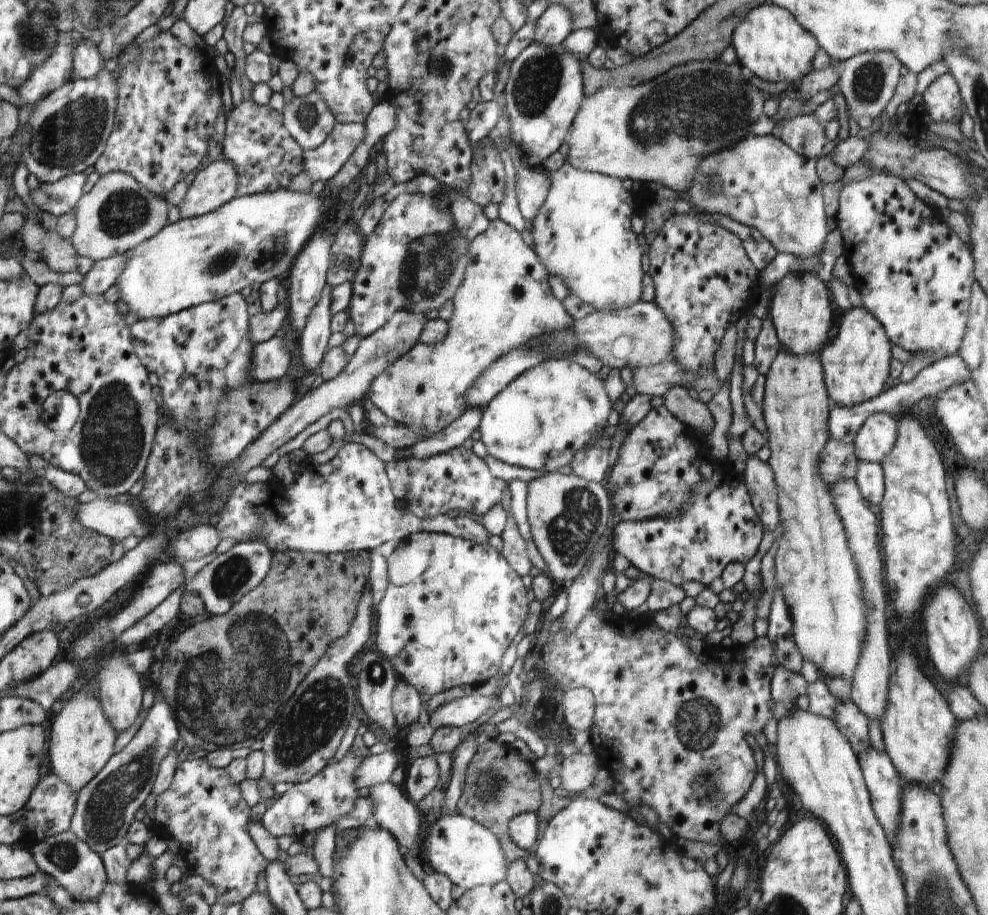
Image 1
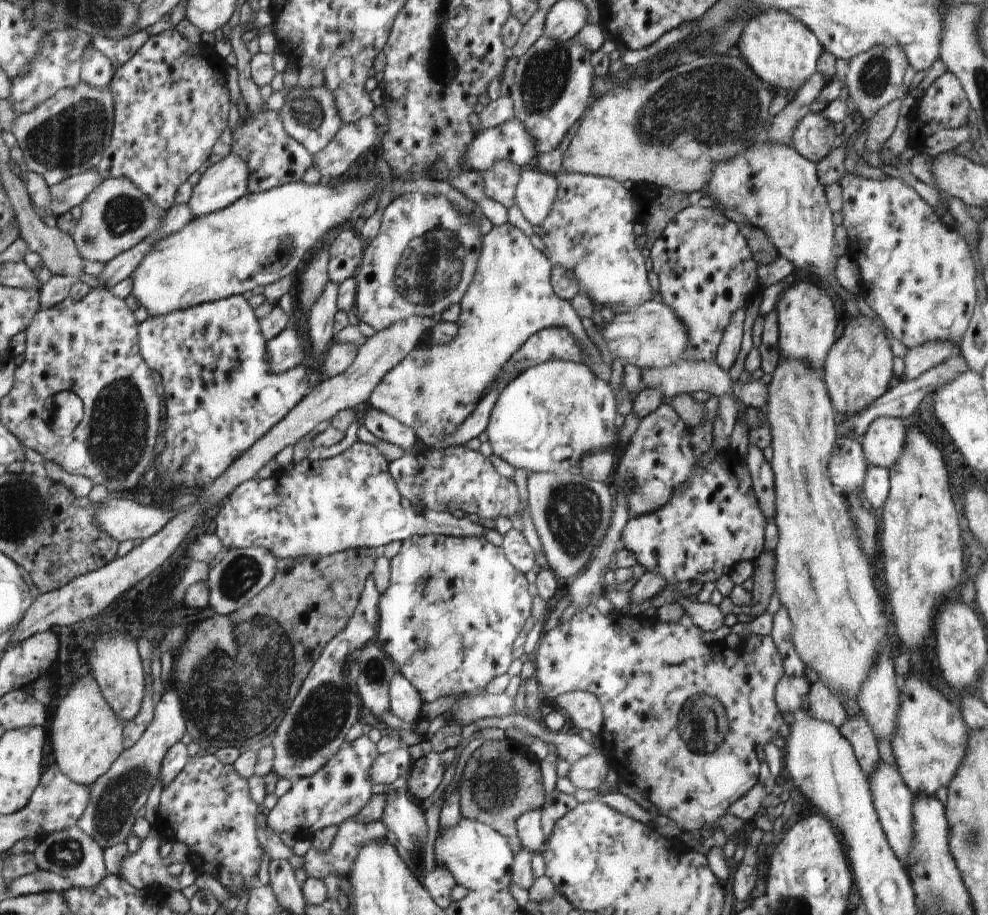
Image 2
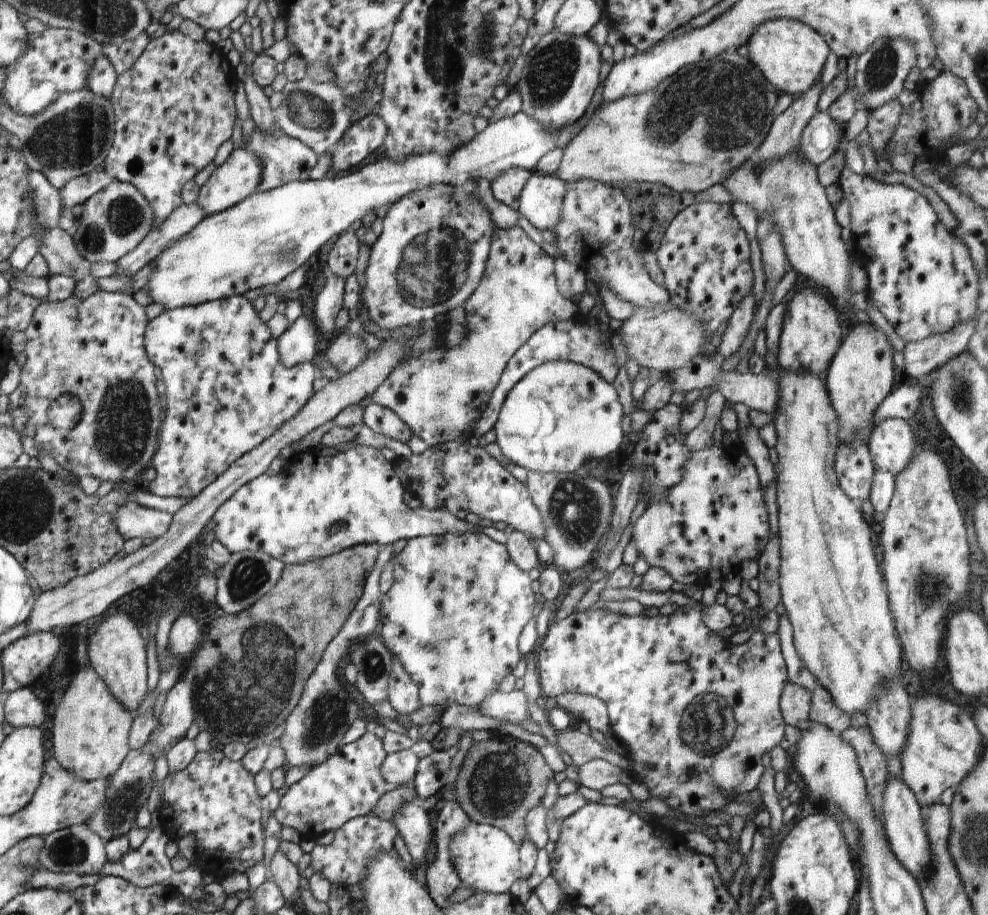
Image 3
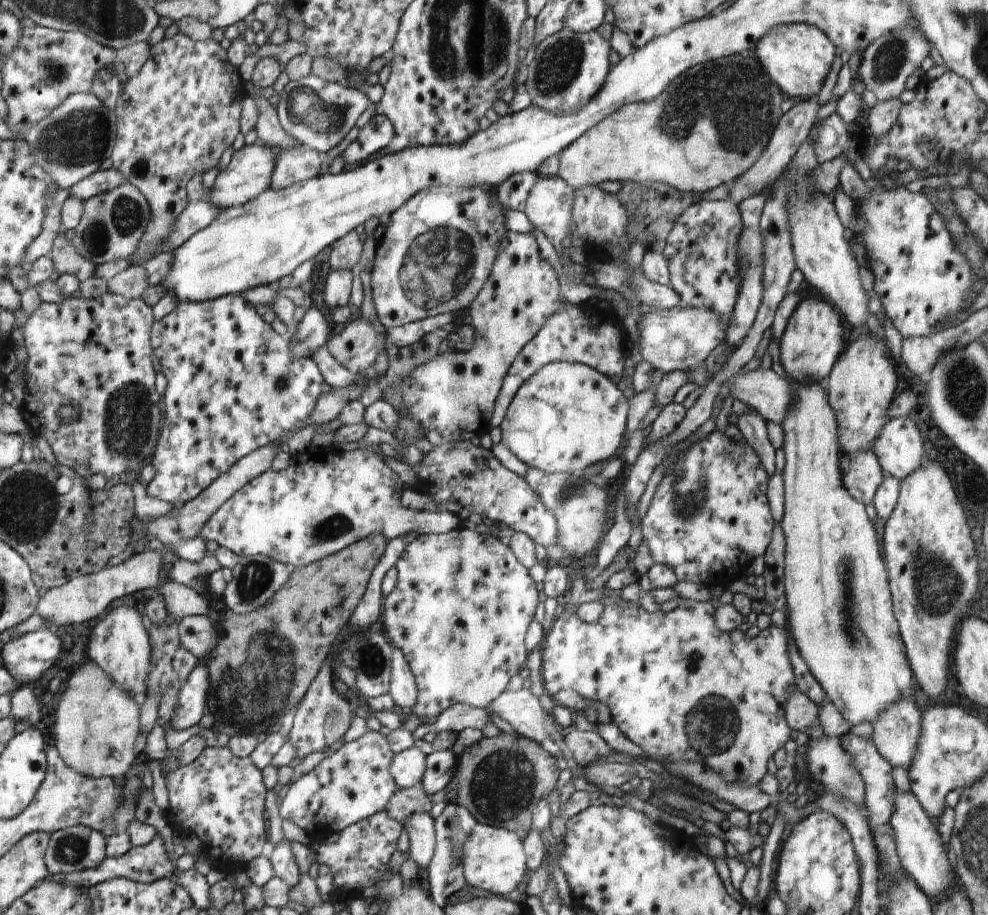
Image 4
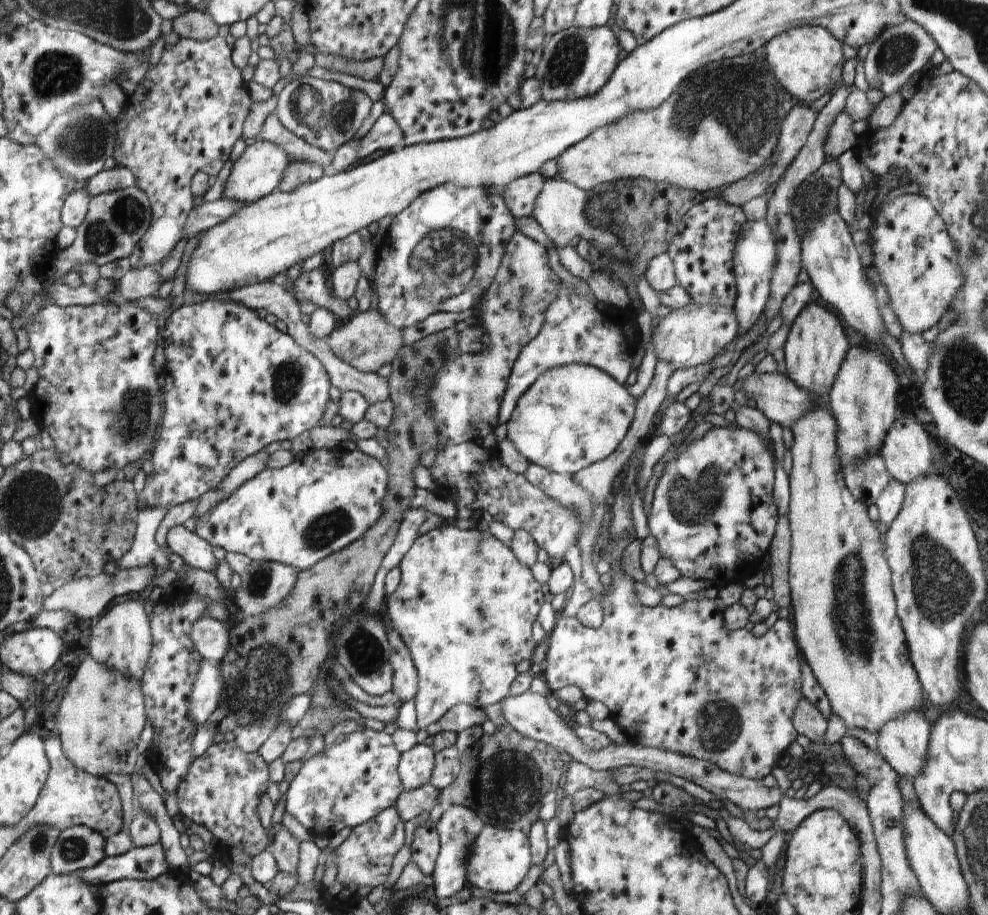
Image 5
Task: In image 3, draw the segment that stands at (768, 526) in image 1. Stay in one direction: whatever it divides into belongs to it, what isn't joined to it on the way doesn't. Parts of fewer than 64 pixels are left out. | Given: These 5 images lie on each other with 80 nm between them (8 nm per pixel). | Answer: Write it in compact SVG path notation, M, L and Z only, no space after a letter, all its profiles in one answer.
M752 425L744 431L742 438L742 448L747 452L751 458L756 469L759 483L764 494L765 489L769 484L775 480L776 472L772 462L770 461L770 452L768 452L767 444L760 438L759 429Z

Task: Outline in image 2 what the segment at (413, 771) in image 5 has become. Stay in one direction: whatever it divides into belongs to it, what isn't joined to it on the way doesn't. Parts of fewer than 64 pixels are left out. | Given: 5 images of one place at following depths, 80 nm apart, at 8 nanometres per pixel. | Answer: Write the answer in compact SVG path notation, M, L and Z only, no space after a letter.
M407 748L382 753L370 765L370 780L373 784L392 784L400 774L408 775L412 768L410 762L412 762L412 757Z

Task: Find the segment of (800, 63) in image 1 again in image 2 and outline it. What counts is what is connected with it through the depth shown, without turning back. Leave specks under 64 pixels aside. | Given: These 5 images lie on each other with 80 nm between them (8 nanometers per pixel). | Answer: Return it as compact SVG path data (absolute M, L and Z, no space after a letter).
M778 9L756 13L744 27L737 46L750 68L764 82L780 93L797 92L806 79L817 71L817 62L824 52L818 37L803 22Z

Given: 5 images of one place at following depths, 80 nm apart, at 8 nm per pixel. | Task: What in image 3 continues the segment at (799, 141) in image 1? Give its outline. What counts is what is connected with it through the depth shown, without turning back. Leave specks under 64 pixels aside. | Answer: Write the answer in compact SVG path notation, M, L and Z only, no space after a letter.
M828 111L816 112L802 131L798 148L815 167L834 154L844 131Z

